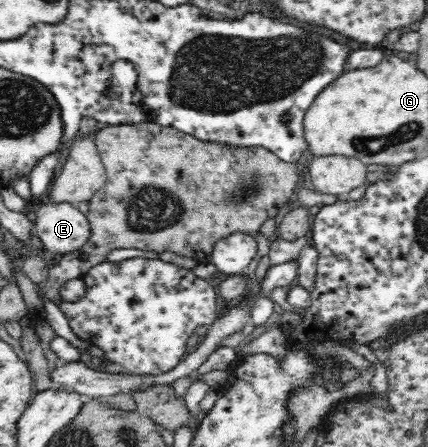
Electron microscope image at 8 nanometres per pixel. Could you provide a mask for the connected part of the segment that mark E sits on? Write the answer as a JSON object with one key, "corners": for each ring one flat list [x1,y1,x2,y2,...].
{"corners":[[47,202,36,211,35,229,37,237,41,239,42,244,53,254,67,255,77,249,81,249,90,236,90,225,87,215,83,214,73,204,63,202]]}

